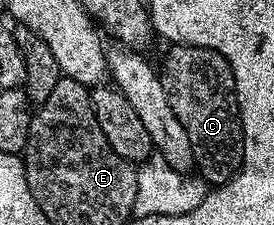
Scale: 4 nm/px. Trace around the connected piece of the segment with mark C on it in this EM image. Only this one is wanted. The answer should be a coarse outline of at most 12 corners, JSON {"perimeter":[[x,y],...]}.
{"perimeter":[[173,44],[158,73],[198,175],[243,164],[231,64]]}

